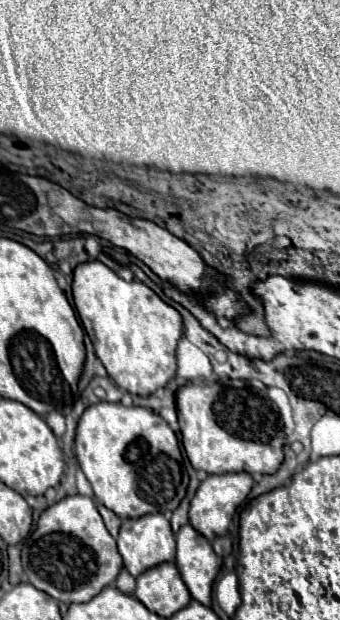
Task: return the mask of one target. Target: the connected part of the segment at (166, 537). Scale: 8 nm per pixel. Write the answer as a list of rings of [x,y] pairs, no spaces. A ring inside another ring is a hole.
[[[147,514],[145,518],[125,520],[117,536],[117,546],[119,554],[123,556],[125,568],[129,570],[131,576],[139,576],[149,568],[175,560],[175,534],[171,530],[169,520],[163,514]]]

